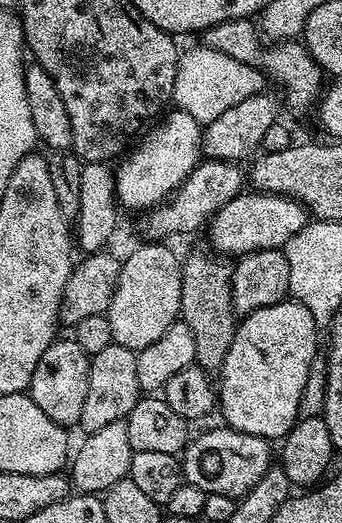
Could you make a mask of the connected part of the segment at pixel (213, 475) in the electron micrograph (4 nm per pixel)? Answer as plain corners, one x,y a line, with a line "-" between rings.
224,424
218,426
218,430
209,430
206,434
199,435
198,438
196,435
185,447
183,451
183,478
184,481
195,484
195,488
203,488
206,495
220,492
223,496
231,496
240,500
245,497
247,492
251,492
251,488
255,488
255,484
259,484
263,472
269,470
271,465
269,446
271,446
271,442
268,438
260,438
259,436
251,436
247,432
230,430

